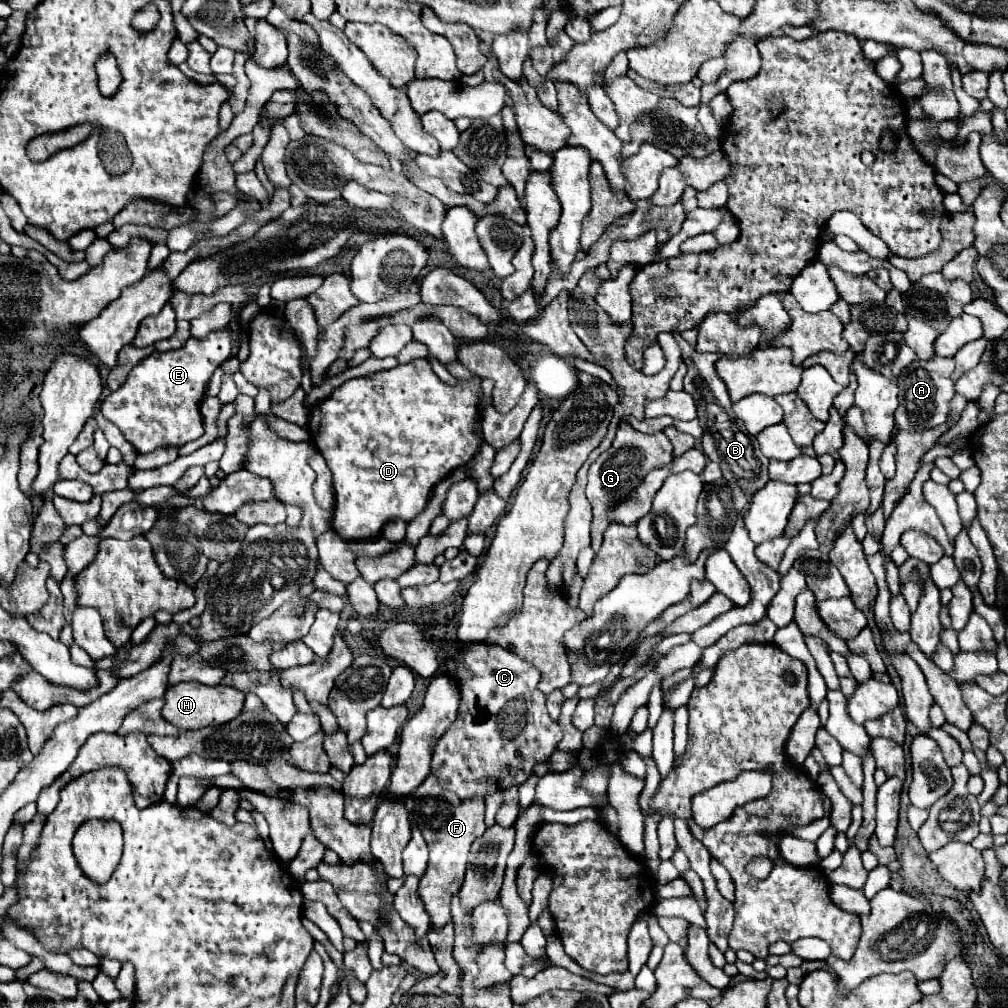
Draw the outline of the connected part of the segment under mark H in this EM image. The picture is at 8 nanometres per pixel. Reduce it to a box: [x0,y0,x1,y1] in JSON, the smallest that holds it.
[162,681,244,731]

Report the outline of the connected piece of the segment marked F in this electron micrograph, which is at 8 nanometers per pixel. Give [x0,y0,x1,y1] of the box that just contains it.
[412,775,486,929]

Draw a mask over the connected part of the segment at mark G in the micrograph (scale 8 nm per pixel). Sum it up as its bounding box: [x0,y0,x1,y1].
[586,421,674,551]

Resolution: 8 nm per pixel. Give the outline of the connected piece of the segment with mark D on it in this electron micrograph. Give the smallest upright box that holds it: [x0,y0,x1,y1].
[308,359,482,541]

